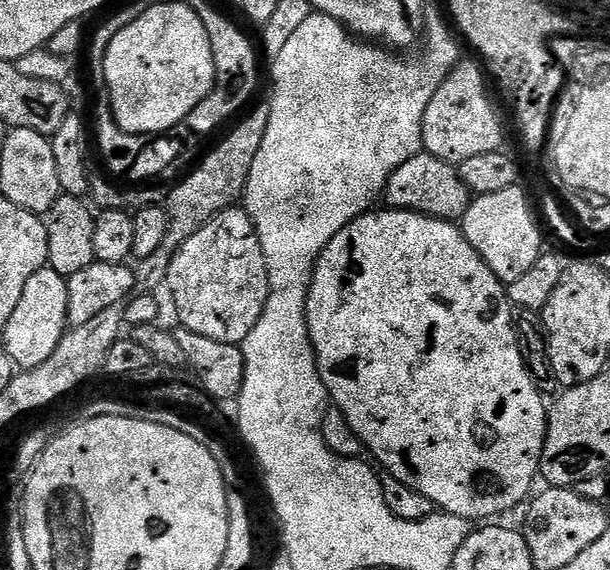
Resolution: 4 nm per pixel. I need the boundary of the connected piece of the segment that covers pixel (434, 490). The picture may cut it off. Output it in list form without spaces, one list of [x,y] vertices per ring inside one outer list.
[[[375,208],[368,213],[360,214],[345,228],[341,228],[341,232],[337,232],[337,236],[333,236],[333,240],[329,240],[329,244],[323,249],[319,259],[315,261],[315,269],[311,271],[311,286],[307,289],[307,327],[311,337],[311,347],[315,350],[315,363],[319,369],[319,375],[325,384],[334,409],[339,410],[345,416],[345,420],[349,420],[349,428],[353,428],[353,432],[362,440],[364,451],[368,455],[371,453],[383,465],[382,469],[386,473],[392,474],[397,480],[401,480],[401,484],[413,488],[413,492],[421,492],[421,496],[425,496],[425,500],[429,500],[444,514],[452,514],[472,520],[478,520],[478,518],[487,518],[483,520],[498,519],[495,518],[498,514],[507,514],[514,506],[521,505],[520,507],[522,507],[532,493],[531,485],[534,484],[535,478],[537,482],[540,477],[539,461],[547,435],[547,415],[549,413],[548,403],[543,403],[545,401],[544,395],[536,388],[534,380],[529,376],[529,372],[525,368],[525,360],[521,360],[521,352],[515,339],[513,307],[507,300],[507,286],[500,282],[498,276],[484,264],[481,256],[477,256],[477,252],[469,244],[469,240],[465,240],[462,229],[455,222],[446,222],[443,218],[430,218],[428,214],[418,214],[412,210],[382,209]]]

